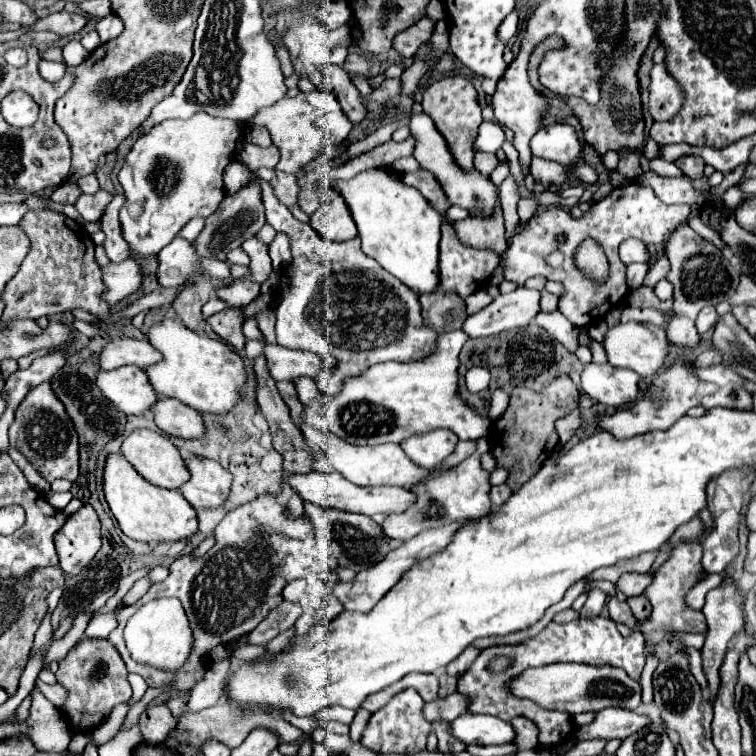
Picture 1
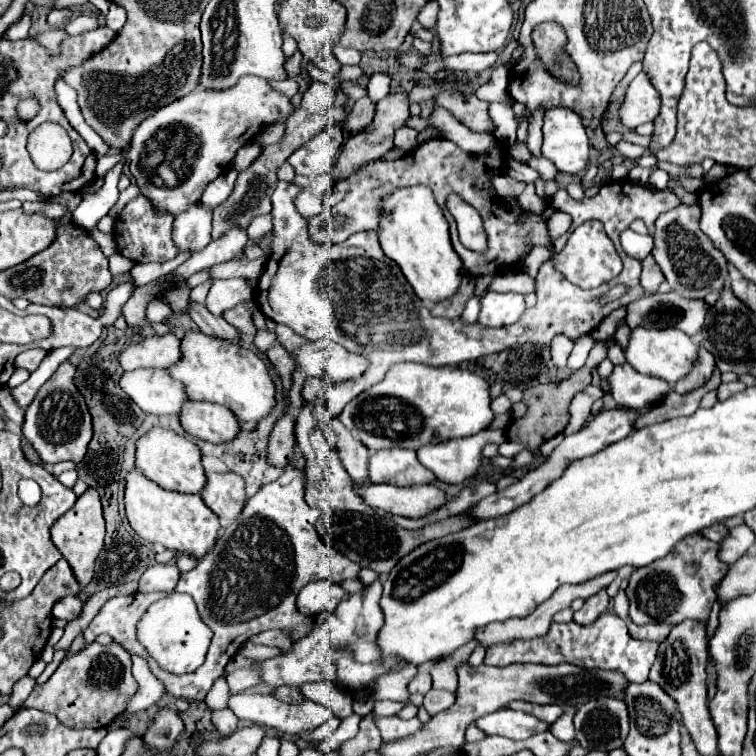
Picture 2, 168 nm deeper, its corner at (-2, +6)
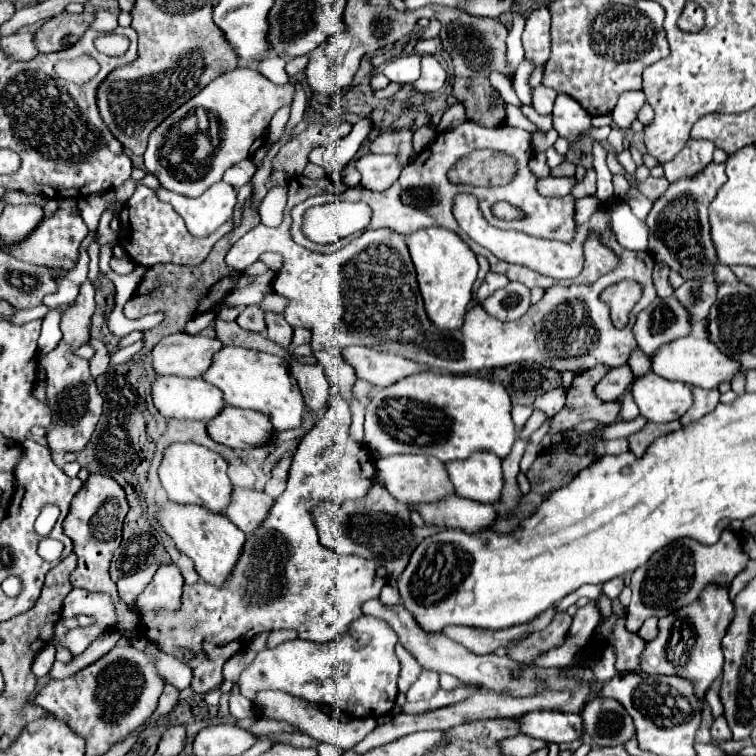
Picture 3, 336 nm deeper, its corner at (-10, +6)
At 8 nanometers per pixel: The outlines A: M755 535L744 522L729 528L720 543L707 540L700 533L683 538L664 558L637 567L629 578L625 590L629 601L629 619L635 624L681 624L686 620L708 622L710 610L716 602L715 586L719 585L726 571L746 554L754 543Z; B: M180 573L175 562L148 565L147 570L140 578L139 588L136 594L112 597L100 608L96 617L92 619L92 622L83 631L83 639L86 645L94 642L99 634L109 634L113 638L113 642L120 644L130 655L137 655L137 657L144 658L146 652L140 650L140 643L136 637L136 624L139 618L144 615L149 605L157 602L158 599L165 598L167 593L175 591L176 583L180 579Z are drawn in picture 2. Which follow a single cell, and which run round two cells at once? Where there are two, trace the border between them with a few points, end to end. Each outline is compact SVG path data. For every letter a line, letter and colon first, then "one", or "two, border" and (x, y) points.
A: two, border (719, 544), (717, 556), (728, 567)
B: two, border (138, 591), (161, 590), (165, 594)

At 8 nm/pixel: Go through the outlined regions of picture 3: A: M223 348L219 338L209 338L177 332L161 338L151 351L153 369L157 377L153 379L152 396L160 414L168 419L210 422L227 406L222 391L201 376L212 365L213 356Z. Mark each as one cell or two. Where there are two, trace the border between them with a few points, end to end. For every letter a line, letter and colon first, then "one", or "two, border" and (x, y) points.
A: two, border (157, 375), (179, 376), (200, 377)

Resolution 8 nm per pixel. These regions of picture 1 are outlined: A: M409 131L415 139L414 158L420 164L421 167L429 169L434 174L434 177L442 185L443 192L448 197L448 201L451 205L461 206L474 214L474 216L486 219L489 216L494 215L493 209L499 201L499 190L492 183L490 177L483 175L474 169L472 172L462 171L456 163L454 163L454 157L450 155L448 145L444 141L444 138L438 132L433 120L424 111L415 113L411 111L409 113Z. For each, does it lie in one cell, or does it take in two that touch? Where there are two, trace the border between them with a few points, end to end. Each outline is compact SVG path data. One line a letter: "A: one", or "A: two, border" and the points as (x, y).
A: one

